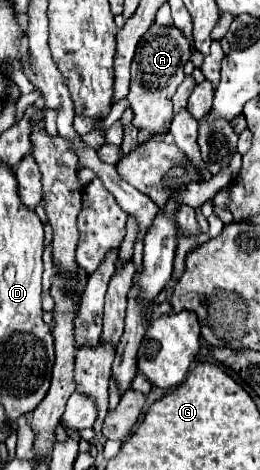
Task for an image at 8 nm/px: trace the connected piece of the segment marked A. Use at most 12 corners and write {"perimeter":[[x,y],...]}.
{"perimeter":[[153,24],[139,40],[127,100],[133,126],[161,134],[191,56]]}

